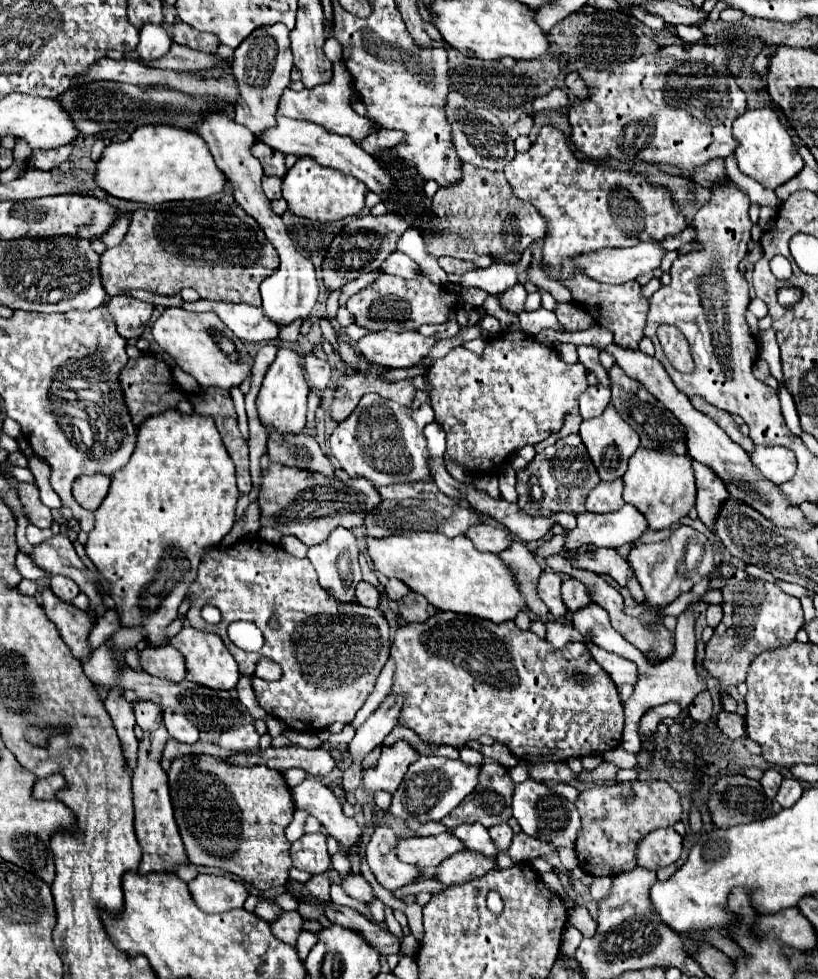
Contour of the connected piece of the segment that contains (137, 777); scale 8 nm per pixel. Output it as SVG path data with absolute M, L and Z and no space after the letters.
M137 701L135 705L135 719L137 725L143 729L143 739L139 741L139 759L133 773L133 803L135 803L135 833L137 841L143 849L143 859L139 865L139 873L147 875L151 871L163 871L173 873L177 867L187 865L187 853L177 829L177 823L173 819L173 807L169 799L169 785L167 785L167 773L161 769L161 751L169 739L167 729L163 725L161 709L155 703L149 701Z

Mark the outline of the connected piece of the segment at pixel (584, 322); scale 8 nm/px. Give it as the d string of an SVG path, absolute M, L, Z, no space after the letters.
M569 301L569 303L557 303L555 315L557 315L559 323L561 323L567 331L589 329L589 327L593 325L591 315L589 315L587 311L583 311L581 307L577 307L573 301Z

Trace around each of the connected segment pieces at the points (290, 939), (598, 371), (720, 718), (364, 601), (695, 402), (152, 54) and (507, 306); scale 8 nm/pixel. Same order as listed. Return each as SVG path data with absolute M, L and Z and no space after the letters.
M293 911L293 913L283 913L281 919L269 923L269 925L271 925L271 931L273 931L273 935L277 939L281 939L287 945L295 947L295 941L299 937L299 921L303 921L301 915Z
M577 347L577 353L579 353L581 363L583 363L591 373L595 373L595 377L599 379L599 383L601 383L603 387L611 387L607 369L603 369L603 365L599 363L599 349L595 349L595 347Z
M721 709L717 713L717 725L727 739L739 739L745 735L745 719L741 715L733 715Z
M361 581L355 587L355 599L365 607L377 607L379 605L379 591L371 583Z
M689 397L689 401L691 401L691 405L693 405L697 411L705 413L707 417L711 417L735 443L745 445L745 435L739 431L739 425L733 421L731 413L727 413L727 411L723 411L723 409L717 409L717 407L711 407L711 405L707 405L705 399L699 399L699 397Z
M147 23L141 31L139 31L141 39L139 39L139 45L137 45L137 53L139 53L139 59L149 63L149 61L155 61L155 59L161 59L169 47L171 47L171 39L167 35L167 31L159 25L151 25Z
M517 283L511 289L507 289L507 291L501 293L499 303L501 303L501 307L505 311L519 315L519 313L525 311L525 299L527 299L527 291L525 291L525 287L521 283Z

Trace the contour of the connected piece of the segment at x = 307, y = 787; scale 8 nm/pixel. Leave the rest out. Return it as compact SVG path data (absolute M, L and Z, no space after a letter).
M305 779L301 785L293 787L291 797L297 809L305 809L309 815L317 817L325 831L339 841L339 853L331 859L331 863L333 869L347 877L351 873L351 867L345 851L357 843L361 837L361 827L355 823L355 819L347 819L343 815L337 797L317 779Z

